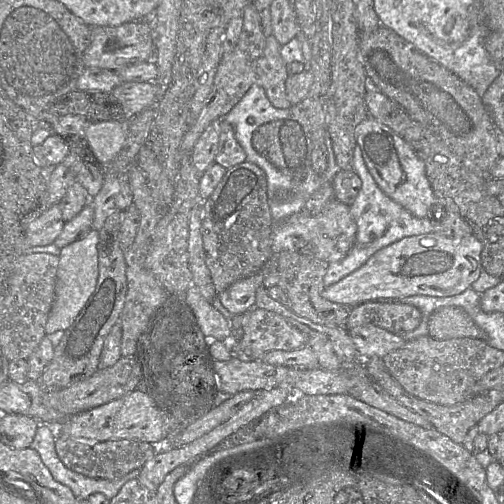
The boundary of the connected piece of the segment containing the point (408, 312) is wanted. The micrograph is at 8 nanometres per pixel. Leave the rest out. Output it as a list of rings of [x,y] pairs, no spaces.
[[[370,301],[352,307],[345,328],[374,325],[393,334],[402,334],[416,329],[421,317],[420,310],[413,305],[397,301]]]

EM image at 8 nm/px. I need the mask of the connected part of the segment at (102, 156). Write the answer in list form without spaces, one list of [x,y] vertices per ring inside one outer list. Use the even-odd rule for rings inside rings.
[[[116,120],[88,123],[83,131],[95,161],[109,166],[126,139],[126,123]]]

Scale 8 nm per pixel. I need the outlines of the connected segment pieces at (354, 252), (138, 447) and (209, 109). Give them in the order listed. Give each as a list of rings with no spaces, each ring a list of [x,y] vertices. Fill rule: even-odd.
[[[356,144],[353,156],[353,170],[360,177],[362,187],[355,200],[350,205],[350,213],[357,225],[354,245],[341,260],[329,263],[324,276],[324,285],[333,285],[362,267],[376,252],[405,237],[433,232],[432,219],[418,218],[412,215],[400,204],[387,196],[377,185],[365,163],[361,148]]]
[[[57,434],[55,447],[58,457],[69,469],[87,477],[108,480],[121,478],[132,470],[139,470],[160,449],[158,445],[153,443],[132,439],[85,444],[73,440],[69,436],[59,434]]]
[[[253,2],[244,7],[241,16],[243,18],[243,28],[238,41],[230,52],[222,56],[214,77],[213,86],[203,108],[181,140],[180,152],[182,154],[191,154],[203,131],[213,121],[222,119],[252,85],[261,86],[275,107],[289,108],[292,106],[286,94],[286,80],[289,74],[287,64],[280,53],[282,45],[273,35],[264,34],[260,15]]]

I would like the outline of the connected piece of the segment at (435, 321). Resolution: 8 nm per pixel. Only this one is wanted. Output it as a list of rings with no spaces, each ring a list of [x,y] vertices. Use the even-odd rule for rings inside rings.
[[[447,306],[434,311],[428,321],[429,336],[437,340],[469,337],[485,340],[484,332],[459,307]]]

